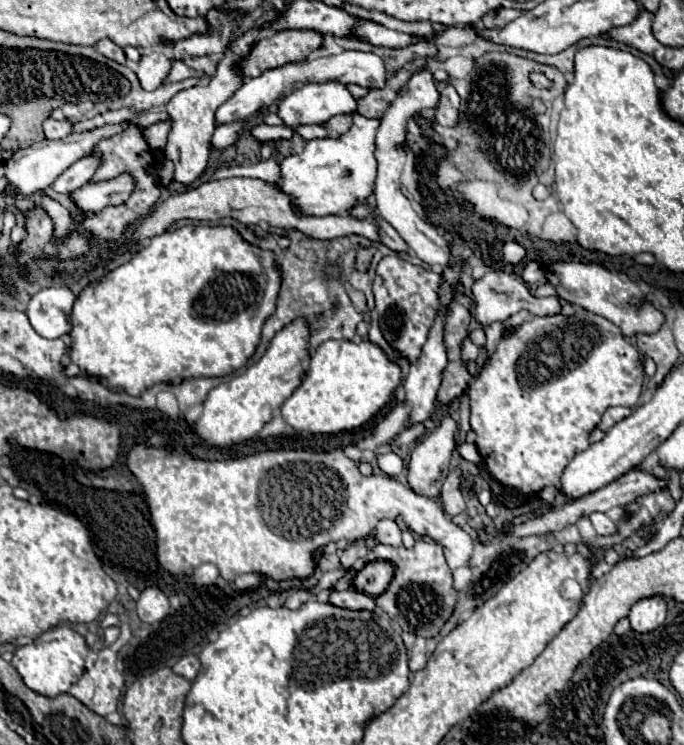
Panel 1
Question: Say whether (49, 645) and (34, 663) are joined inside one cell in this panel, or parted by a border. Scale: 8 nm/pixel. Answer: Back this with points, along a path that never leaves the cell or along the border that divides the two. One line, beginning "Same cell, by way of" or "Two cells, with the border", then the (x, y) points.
Same cell, by way of (36, 667)

